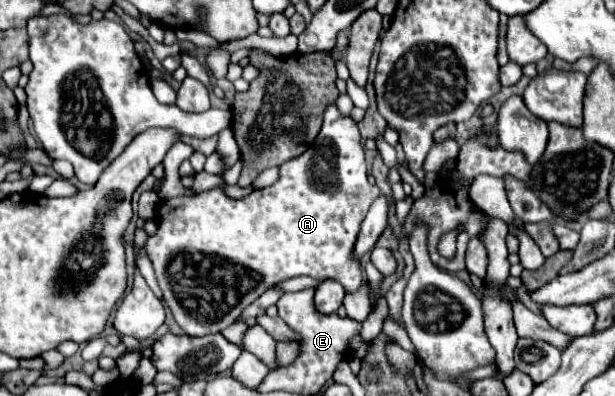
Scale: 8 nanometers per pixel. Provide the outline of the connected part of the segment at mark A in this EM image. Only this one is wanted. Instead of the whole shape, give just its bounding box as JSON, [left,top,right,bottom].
[145,104,381,336]

